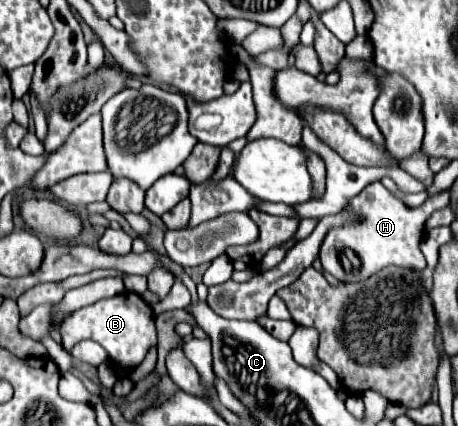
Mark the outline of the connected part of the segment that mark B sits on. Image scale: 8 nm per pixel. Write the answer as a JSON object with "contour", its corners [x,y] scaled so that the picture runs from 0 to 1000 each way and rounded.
{"contour":[[[282,683],[190,716],[164,730],[133,763],[138,815],[159,815],[168,800],[181,796],[212,800],[238,829],[238,847],[255,885],[273,885],[277,866],[295,866],[317,843],[325,815],[334,810],[334,786],[338,786],[338,754],[330,721],[299,688]]]}

